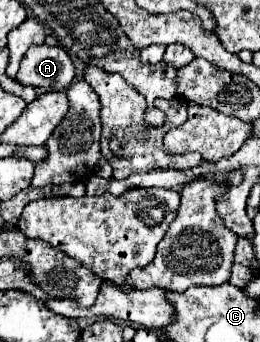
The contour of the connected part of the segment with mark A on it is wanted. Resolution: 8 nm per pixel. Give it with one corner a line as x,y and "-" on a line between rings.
32,45
20,63
16,81
44,91
66,91
74,81
74,65
62,47

